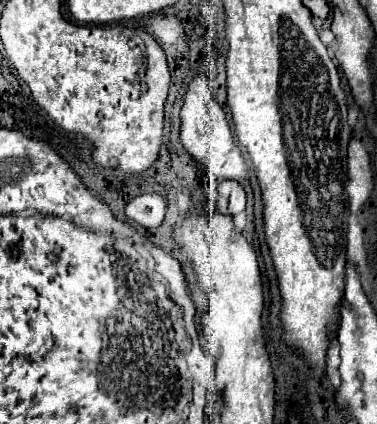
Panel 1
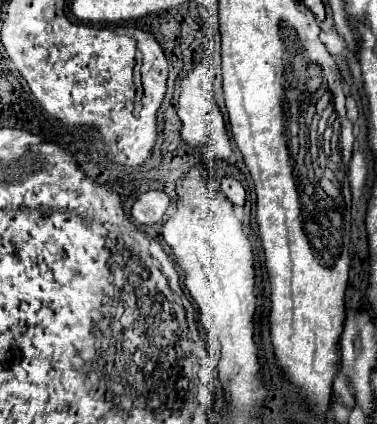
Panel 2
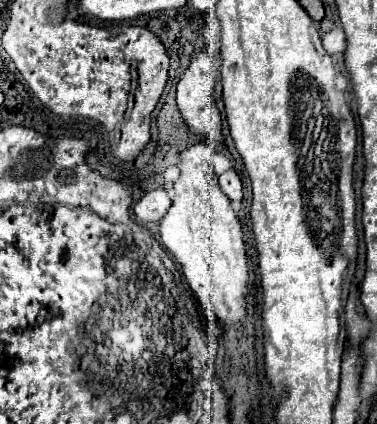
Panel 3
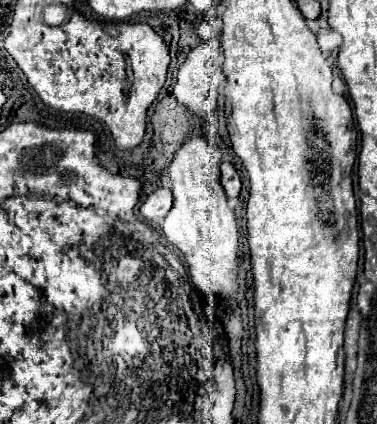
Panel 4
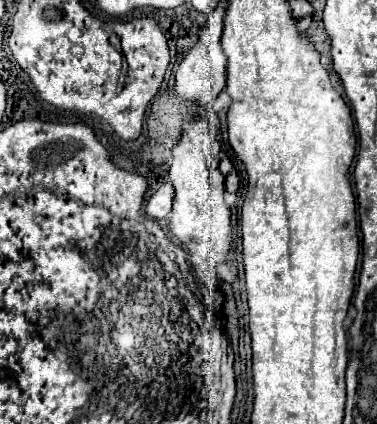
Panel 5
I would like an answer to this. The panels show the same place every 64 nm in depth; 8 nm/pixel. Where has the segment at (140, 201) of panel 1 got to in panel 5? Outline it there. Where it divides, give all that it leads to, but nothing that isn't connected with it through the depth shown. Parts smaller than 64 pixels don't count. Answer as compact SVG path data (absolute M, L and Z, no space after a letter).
M164 184L148 200L148 204L146 204L146 216L152 218L152 220L162 222L172 212L172 200L174 200L174 188L172 188L172 184Z

